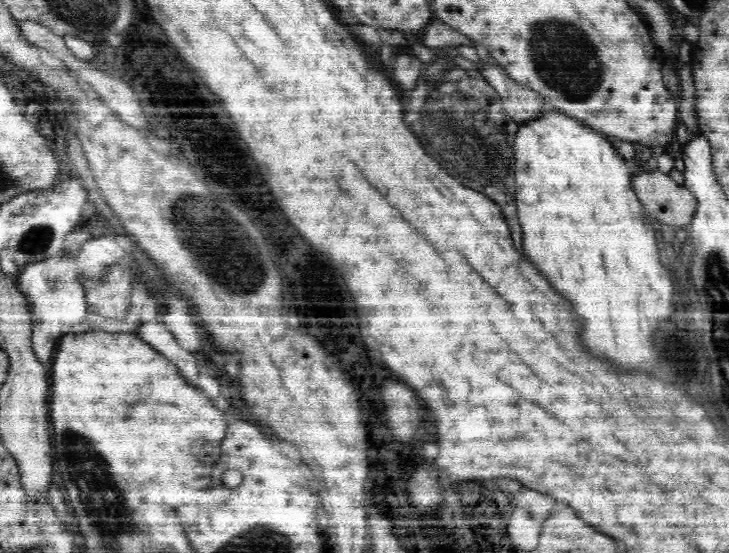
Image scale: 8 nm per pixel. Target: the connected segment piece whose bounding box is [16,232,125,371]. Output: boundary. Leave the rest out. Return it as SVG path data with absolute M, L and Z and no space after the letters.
M113 234L93 236L80 245L73 253L60 249L52 258L40 261L26 261L17 270L17 287L24 295L32 319L32 348L42 361L47 371L52 366L52 350L56 348L56 340L64 332L80 332L86 320L87 302L85 288L79 283L80 276L101 281L105 272L113 265L121 262L124 250L118 245Z

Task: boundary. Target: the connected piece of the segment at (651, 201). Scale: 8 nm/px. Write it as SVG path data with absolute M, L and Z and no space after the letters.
M653 168L632 174L632 188L653 221L686 227L694 218L696 197L669 174Z

